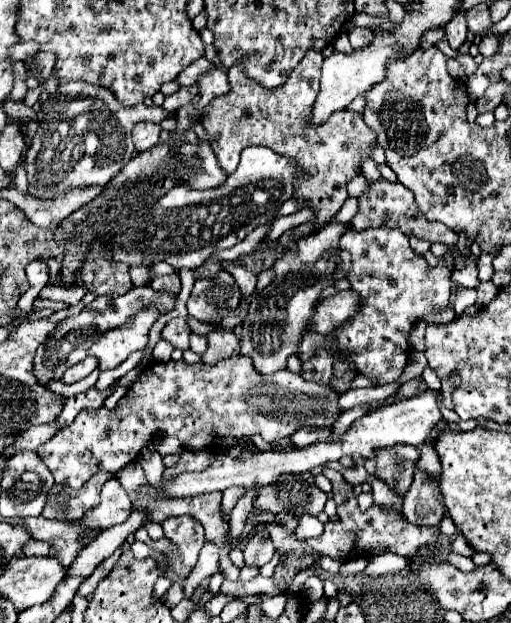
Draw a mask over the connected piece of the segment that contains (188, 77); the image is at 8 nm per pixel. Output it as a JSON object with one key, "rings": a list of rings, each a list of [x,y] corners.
{"rings":[[[201,57],[199,61],[193,61],[193,63],[177,77],[177,83],[179,83],[179,85],[193,85],[205,69],[213,69],[213,67],[215,67],[215,65],[213,65],[211,61],[207,61],[205,57]]]}

